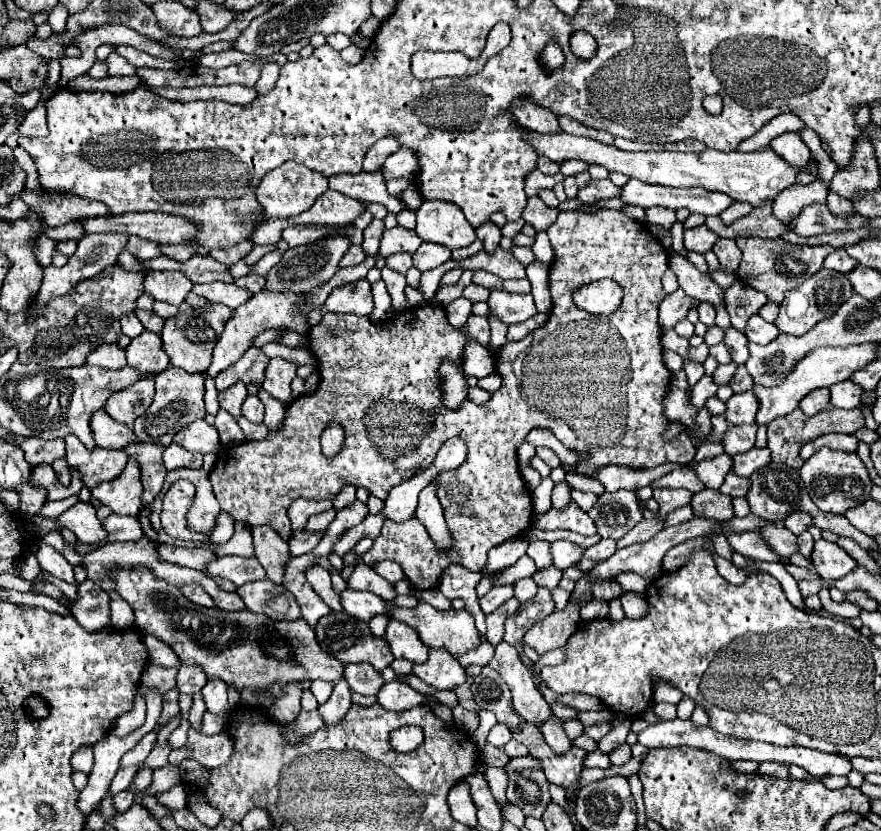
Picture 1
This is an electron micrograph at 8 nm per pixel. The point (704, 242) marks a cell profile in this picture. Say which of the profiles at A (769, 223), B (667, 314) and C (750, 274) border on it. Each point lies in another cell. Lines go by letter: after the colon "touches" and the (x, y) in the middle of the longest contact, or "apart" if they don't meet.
A: touches (712, 229)
B: apart
C: apart

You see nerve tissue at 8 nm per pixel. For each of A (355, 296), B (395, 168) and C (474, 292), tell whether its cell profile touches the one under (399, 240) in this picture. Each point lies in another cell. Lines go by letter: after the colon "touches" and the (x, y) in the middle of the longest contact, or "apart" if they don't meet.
A: apart
B: apart
C: apart

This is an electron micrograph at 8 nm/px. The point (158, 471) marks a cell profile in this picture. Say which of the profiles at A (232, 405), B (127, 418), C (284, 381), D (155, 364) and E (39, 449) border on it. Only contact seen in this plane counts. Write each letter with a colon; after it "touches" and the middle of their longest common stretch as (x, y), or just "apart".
A: apart
B: apart
C: apart
D: apart
E: apart

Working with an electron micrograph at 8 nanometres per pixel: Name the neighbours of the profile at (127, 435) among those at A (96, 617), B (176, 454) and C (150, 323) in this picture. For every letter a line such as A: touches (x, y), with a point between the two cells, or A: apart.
A: apart
B: apart
C: apart

